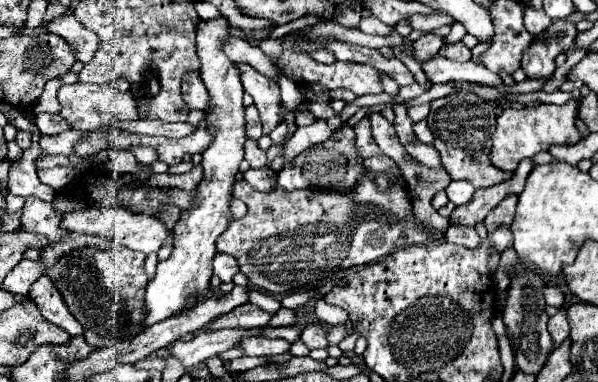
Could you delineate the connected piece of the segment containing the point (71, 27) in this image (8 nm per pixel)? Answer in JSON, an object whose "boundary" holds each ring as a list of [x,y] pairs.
{"boundary":[[[59,16],[53,22],[49,22],[47,28],[49,28],[49,32],[65,38],[75,48],[77,60],[81,60],[83,64],[87,64],[87,60],[93,60],[93,56],[99,48],[99,40],[93,32],[89,32],[73,16]]]}

